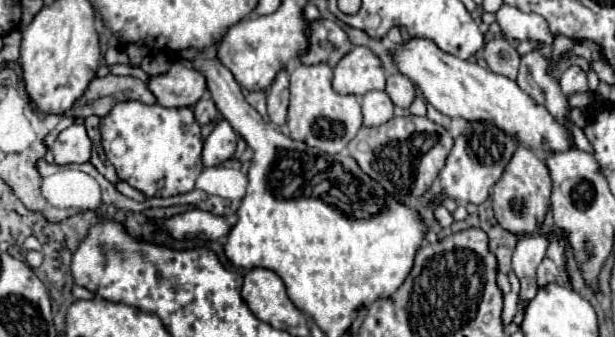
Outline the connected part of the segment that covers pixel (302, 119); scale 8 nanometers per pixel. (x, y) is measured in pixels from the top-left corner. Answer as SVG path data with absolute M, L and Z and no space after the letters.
M297 65L289 77L289 115L287 125L291 139L303 141L325 153L339 153L361 129L361 105L353 95L337 95L331 89L333 71L329 65Z

